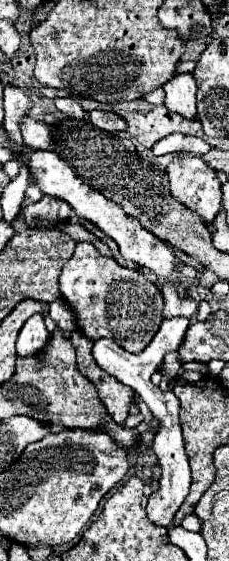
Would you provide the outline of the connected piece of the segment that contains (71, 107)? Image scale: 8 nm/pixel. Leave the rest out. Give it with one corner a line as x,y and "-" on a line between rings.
70,97
70,101
64,101
64,99
54,99
54,105
60,113
64,113
66,117
72,117
72,119
84,119
84,109
80,107
80,103

